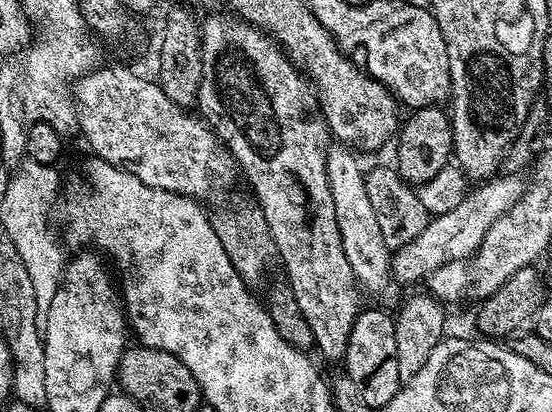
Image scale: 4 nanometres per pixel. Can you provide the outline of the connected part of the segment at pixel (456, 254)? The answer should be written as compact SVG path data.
M498 175L487 179L477 187L471 188L466 197L439 217L431 216L430 222L402 249L397 250L392 257L392 277L395 282L418 281L429 277L430 273L449 261L466 261L473 258L480 247L488 227L496 223L520 199L524 191L523 178L518 175Z

